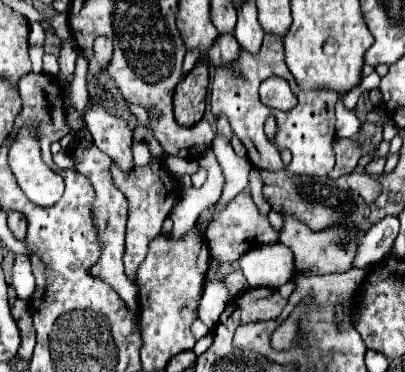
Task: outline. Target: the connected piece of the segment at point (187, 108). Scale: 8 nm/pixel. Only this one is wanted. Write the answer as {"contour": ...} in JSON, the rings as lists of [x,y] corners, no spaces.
{"contour":[[[205,60],[177,84],[175,88],[175,120],[183,128],[195,126],[205,112],[205,92],[207,92],[207,64]]]}

